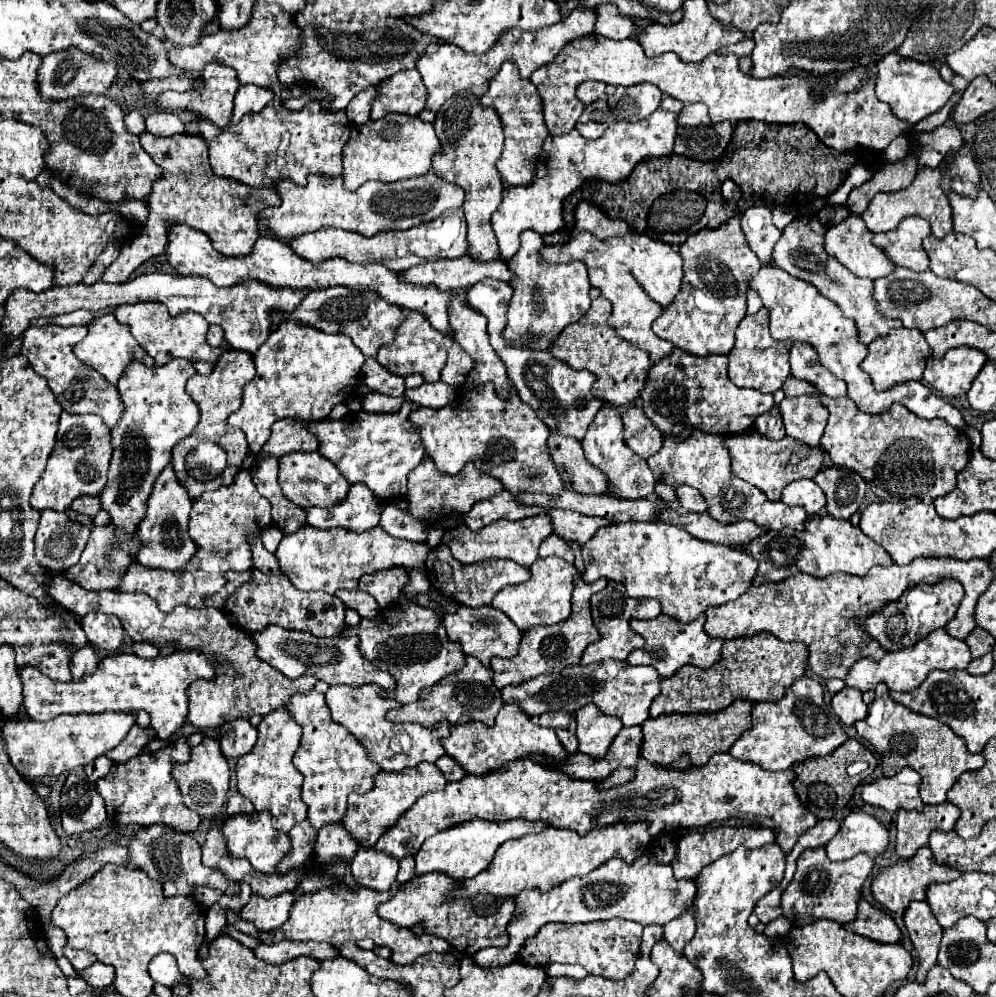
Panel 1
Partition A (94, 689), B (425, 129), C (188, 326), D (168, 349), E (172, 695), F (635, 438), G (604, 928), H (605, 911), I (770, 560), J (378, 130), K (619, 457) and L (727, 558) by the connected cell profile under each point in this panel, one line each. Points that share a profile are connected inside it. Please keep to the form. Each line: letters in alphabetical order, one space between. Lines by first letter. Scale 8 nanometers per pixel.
A E
B J
C D
F
G
H
I
K
L

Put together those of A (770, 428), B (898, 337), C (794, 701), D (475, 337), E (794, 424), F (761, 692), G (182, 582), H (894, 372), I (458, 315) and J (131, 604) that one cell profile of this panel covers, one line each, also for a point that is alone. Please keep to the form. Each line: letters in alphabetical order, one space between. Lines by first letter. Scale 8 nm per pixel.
A
B H
C
D I
E
F
G
J

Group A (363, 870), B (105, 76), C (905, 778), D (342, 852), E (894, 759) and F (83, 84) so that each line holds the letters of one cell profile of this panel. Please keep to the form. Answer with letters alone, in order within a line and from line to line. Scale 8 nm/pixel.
A
B F
C
D
E

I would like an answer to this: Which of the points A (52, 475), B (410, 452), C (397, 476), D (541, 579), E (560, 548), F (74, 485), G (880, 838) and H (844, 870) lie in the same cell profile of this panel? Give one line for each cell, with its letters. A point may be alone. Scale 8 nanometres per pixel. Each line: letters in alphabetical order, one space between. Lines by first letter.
A F
B C
D
E
G
H

